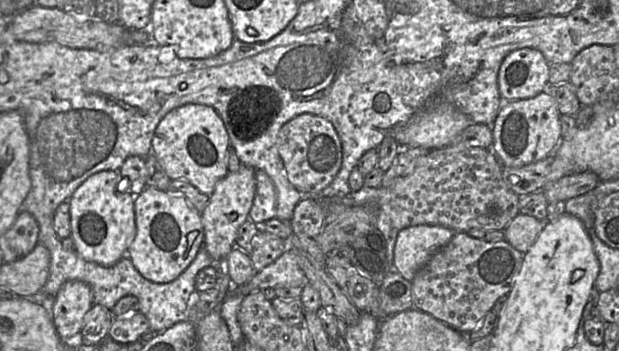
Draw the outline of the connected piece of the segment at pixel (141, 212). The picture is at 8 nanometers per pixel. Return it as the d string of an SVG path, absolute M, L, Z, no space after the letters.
M146 186L134 196L136 234L127 256L144 278L156 283L172 282L192 263L203 246L200 212L184 196L154 187Z

